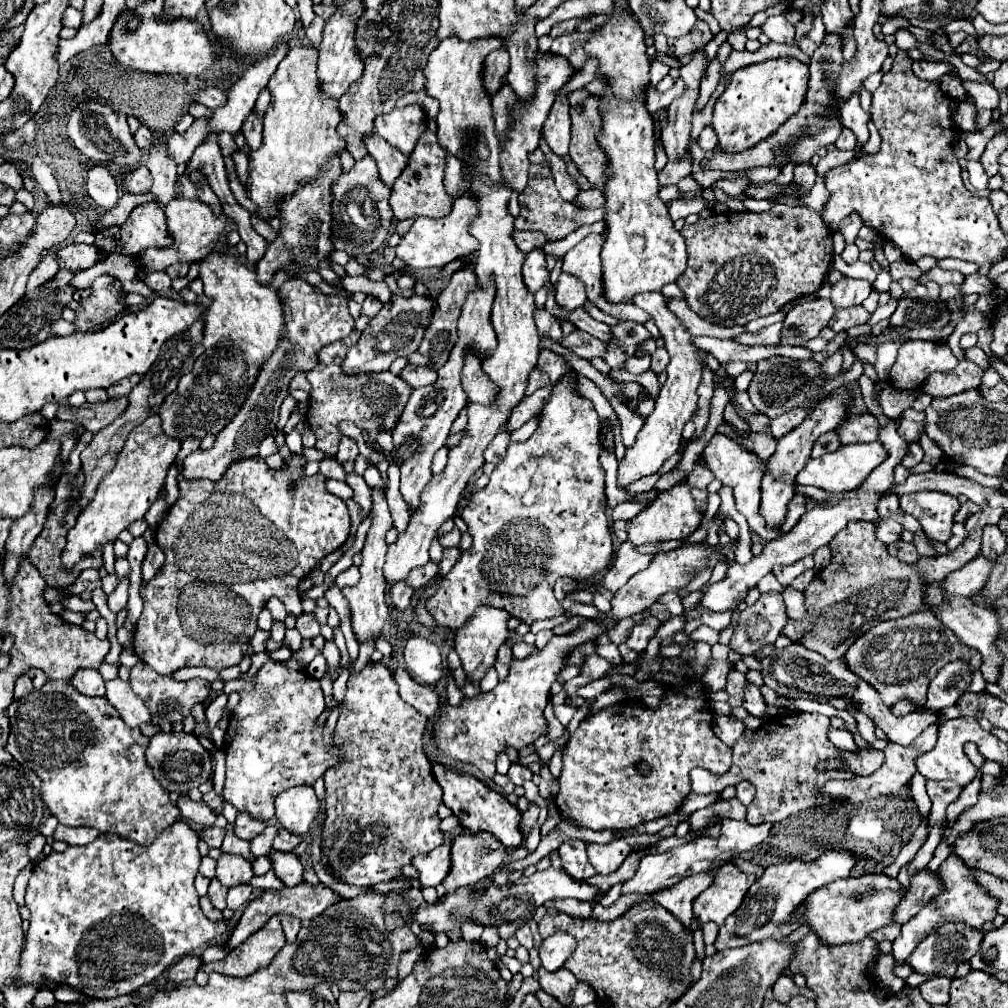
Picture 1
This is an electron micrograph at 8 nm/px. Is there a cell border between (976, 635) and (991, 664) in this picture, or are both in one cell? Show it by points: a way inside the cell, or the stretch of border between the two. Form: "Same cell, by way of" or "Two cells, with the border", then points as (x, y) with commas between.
Same cell, by way of (987, 651)

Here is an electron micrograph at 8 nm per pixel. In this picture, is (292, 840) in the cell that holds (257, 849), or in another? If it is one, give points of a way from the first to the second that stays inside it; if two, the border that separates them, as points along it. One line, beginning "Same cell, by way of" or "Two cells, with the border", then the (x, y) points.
Two cells, with the border (273, 850), (273, 840), (277, 837), (279, 827)

